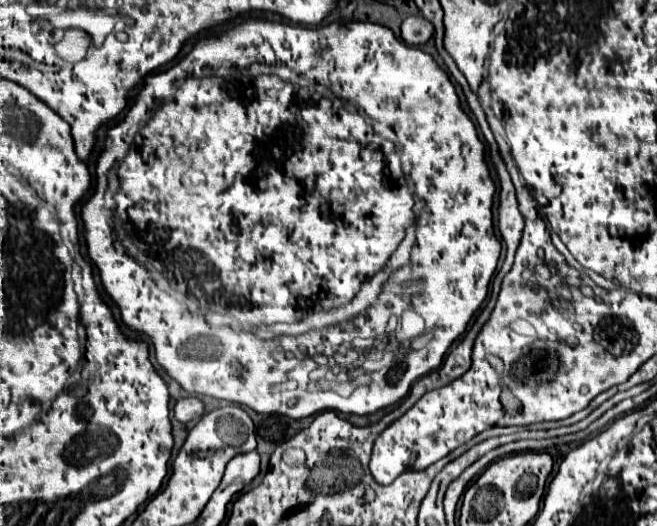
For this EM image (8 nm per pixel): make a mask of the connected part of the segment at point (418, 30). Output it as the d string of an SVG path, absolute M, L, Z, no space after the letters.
M406 17L402 21L400 29L402 29L402 39L408 45L416 45L416 47L424 45L432 37L432 33L434 33L432 23L426 21L424 17Z

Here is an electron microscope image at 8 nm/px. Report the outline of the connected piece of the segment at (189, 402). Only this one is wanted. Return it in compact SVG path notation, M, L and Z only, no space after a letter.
M184 397L174 407L174 417L182 423L194 421L204 415L204 403L198 397Z

